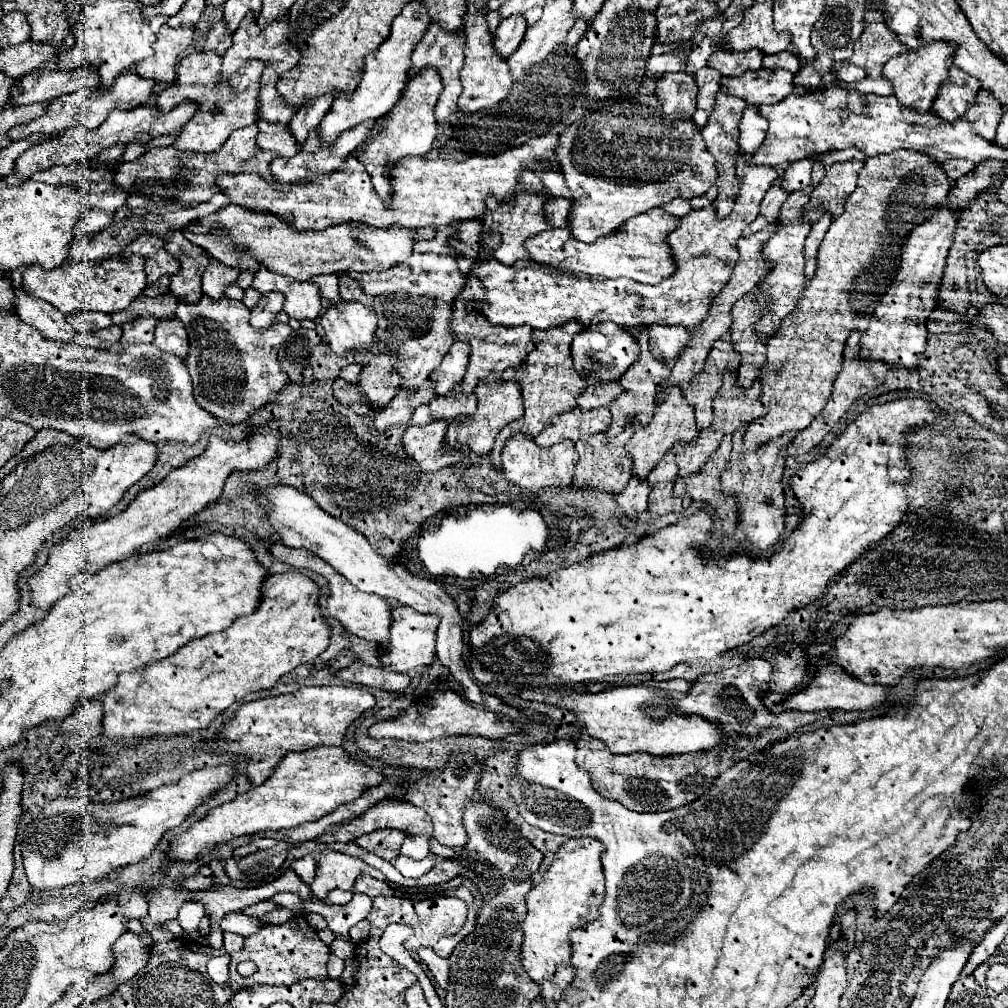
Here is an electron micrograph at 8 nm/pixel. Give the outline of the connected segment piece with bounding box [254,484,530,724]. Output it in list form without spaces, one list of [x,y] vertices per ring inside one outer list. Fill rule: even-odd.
[[[272,486],[266,492],[256,490],[254,492],[258,502],[266,506],[268,510],[268,518],[272,528],[280,534],[282,542],[290,548],[306,548],[310,552],[314,552],[316,556],[320,556],[322,560],[326,560],[332,568],[336,568],[336,572],[340,572],[344,578],[348,578],[358,590],[362,592],[372,592],[378,594],[382,598],[394,600],[398,604],[406,604],[418,612],[424,614],[438,614],[440,616],[440,624],[438,624],[438,636],[436,636],[436,658],[452,672],[454,680],[460,682],[464,696],[474,702],[474,704],[483,708],[496,712],[497,714],[508,716],[516,722],[522,724],[530,724],[528,718],[524,718],[516,708],[512,708],[510,704],[502,702],[500,698],[492,696],[480,690],[480,686],[468,676],[464,658],[462,658],[462,650],[464,650],[464,642],[462,642],[462,618],[458,614],[456,602],[452,600],[452,596],[434,580],[428,580],[424,576],[416,576],[410,570],[406,570],[404,564],[400,562],[390,562],[386,558],[382,558],[380,554],[376,554],[368,540],[356,532],[354,528],[342,524],[340,520],[332,518],[330,514],[326,514],[306,492],[300,492],[292,486]]]

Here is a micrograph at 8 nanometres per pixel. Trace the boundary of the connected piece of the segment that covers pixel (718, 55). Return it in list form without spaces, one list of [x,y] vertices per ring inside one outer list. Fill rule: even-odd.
[[[752,48],[748,52],[726,52],[726,50],[716,50],[710,60],[708,66],[716,68],[722,76],[740,76],[746,70],[757,71],[762,68],[762,58],[764,54],[758,48]]]

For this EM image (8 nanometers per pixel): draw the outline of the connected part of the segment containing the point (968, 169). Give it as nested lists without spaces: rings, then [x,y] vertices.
[[[948,160],[948,162],[942,162],[940,166],[942,166],[942,170],[948,174],[950,180],[958,180],[958,178],[962,178],[962,176],[974,174],[974,170],[976,170],[976,164],[966,162],[966,160]]]

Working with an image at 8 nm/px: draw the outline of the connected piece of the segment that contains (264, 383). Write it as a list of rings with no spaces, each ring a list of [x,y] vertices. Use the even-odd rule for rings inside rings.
[[[202,296],[198,304],[178,304],[176,316],[182,320],[188,338],[190,350],[186,356],[186,366],[192,378],[196,402],[230,424],[248,420],[250,412],[264,406],[272,394],[282,390],[288,384],[288,376],[280,370],[278,348],[290,336],[290,324],[278,320],[272,322],[272,328],[256,332],[250,328],[250,310],[240,300],[210,300]]]

